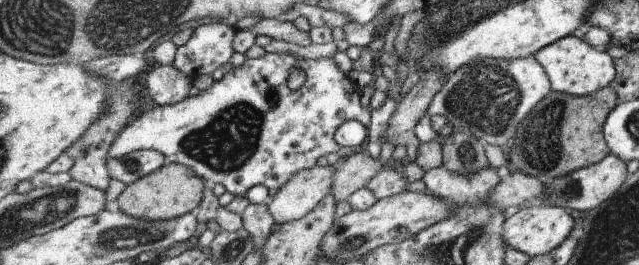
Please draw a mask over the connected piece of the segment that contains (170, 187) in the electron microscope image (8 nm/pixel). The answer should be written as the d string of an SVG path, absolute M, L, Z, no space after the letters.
M169 162L164 168L152 172L146 178L127 185L118 196L114 206L122 209L122 212L130 213L130 216L140 218L140 220L166 222L166 220L174 220L182 218L186 214L195 213L204 198L204 190L208 185L188 166Z

